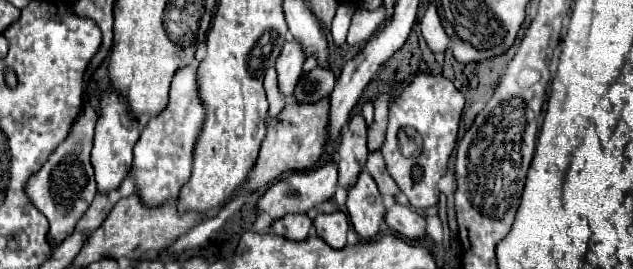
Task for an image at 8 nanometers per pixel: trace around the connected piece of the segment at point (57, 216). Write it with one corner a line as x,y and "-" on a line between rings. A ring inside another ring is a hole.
83,105
77,121
71,127
69,137
57,147
57,151
49,157
49,161
41,167
41,171
35,173
27,183
27,195
49,221
47,241
51,247
57,247
63,239
67,239
75,231
77,221
83,217
93,197
97,195
97,183
89,161
95,123
97,123
97,111
93,109
93,105

